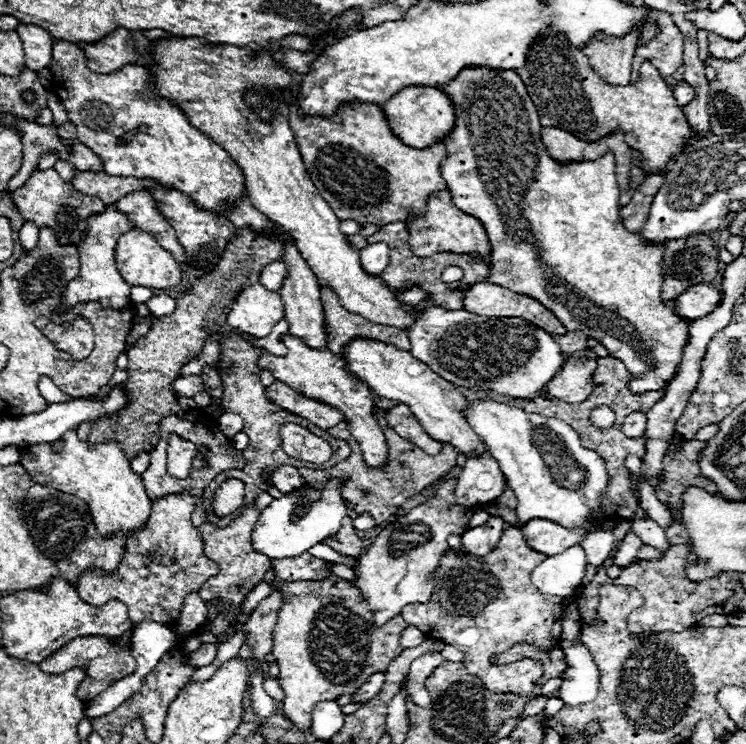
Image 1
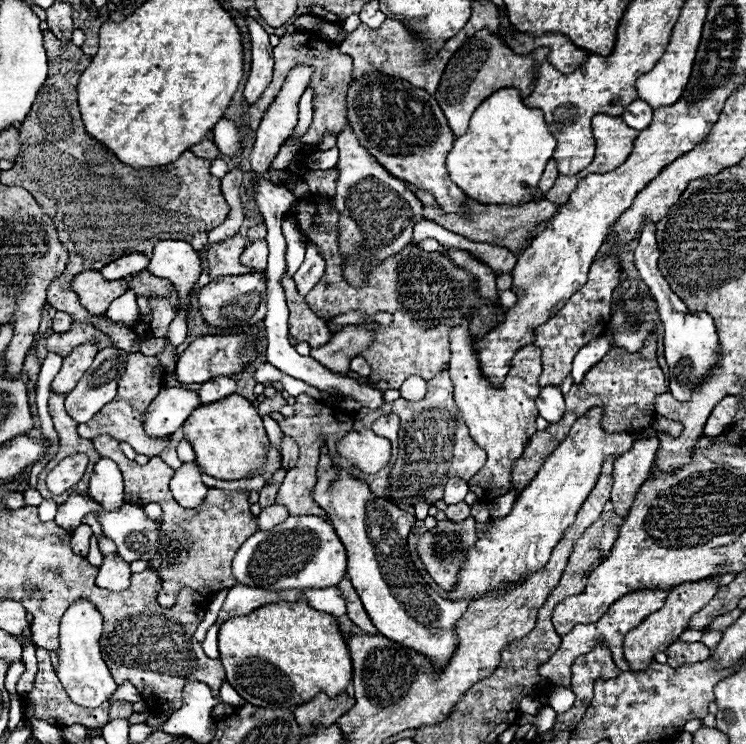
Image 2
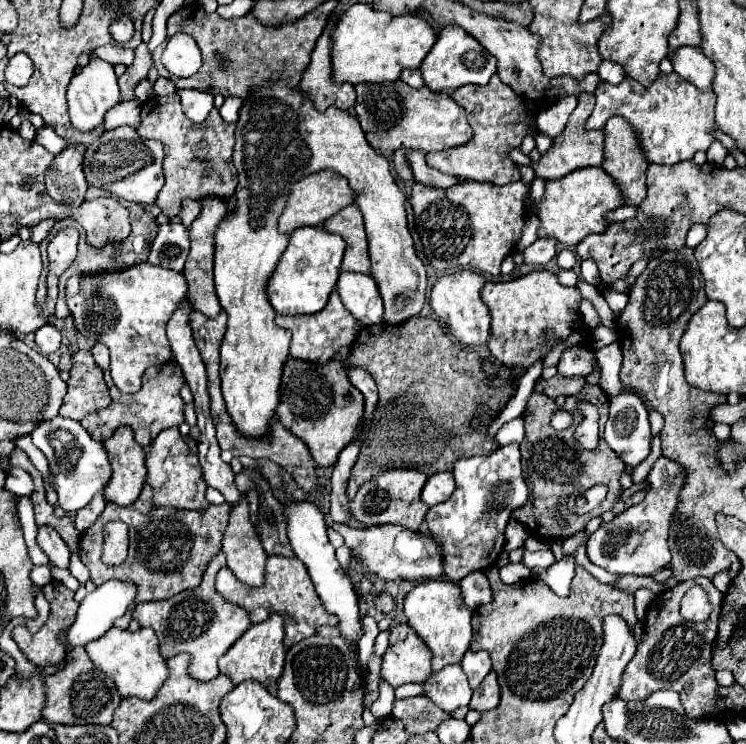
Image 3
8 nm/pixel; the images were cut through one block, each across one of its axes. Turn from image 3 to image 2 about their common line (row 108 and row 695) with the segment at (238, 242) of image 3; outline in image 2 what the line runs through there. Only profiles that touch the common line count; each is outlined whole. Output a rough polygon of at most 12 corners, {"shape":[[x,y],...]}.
{"shape":[[306,600],[226,620],[226,680],[294,710],[352,682],[336,618]]}

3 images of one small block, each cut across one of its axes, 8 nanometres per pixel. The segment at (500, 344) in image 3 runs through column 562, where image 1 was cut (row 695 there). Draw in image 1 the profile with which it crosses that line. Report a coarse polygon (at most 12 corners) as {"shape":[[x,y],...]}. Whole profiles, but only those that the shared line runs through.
{"shape":[[344,578],[282,584],[272,654],[284,716],[386,672],[408,626],[378,628]]}

